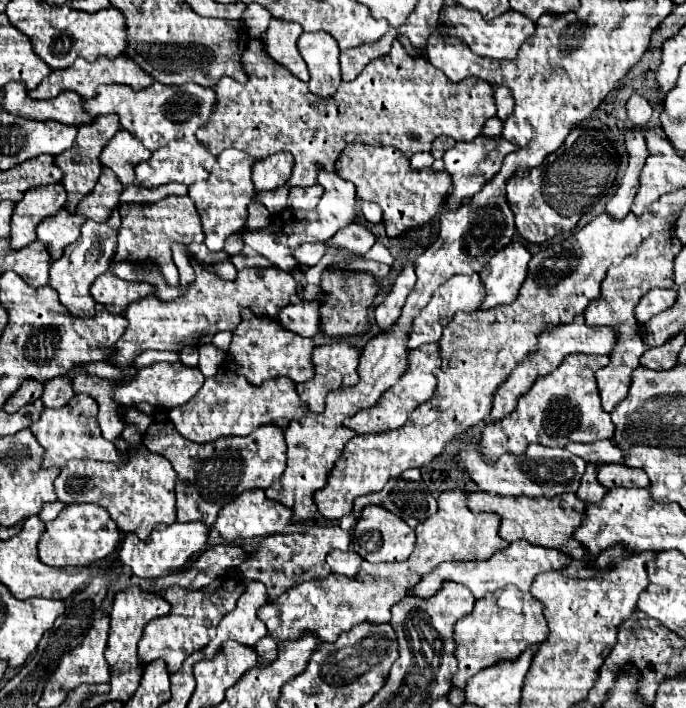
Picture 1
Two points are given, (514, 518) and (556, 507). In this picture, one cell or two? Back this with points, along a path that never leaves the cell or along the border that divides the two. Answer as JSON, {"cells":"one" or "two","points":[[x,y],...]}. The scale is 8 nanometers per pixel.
{"cells":"one","points":[[537,518]]}

